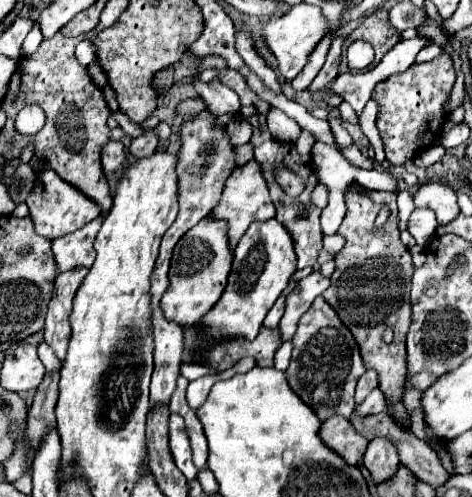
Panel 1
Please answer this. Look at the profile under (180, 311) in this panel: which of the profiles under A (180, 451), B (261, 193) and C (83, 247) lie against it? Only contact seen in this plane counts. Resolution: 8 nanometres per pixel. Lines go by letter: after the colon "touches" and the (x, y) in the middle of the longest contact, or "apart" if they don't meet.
A: apart
B: touches (227, 231)
C: apart

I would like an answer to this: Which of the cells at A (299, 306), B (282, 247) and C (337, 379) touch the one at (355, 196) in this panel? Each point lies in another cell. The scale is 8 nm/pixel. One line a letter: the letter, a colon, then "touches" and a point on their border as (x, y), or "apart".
A: touches (327, 287)
B: apart
C: touches (347, 328)

